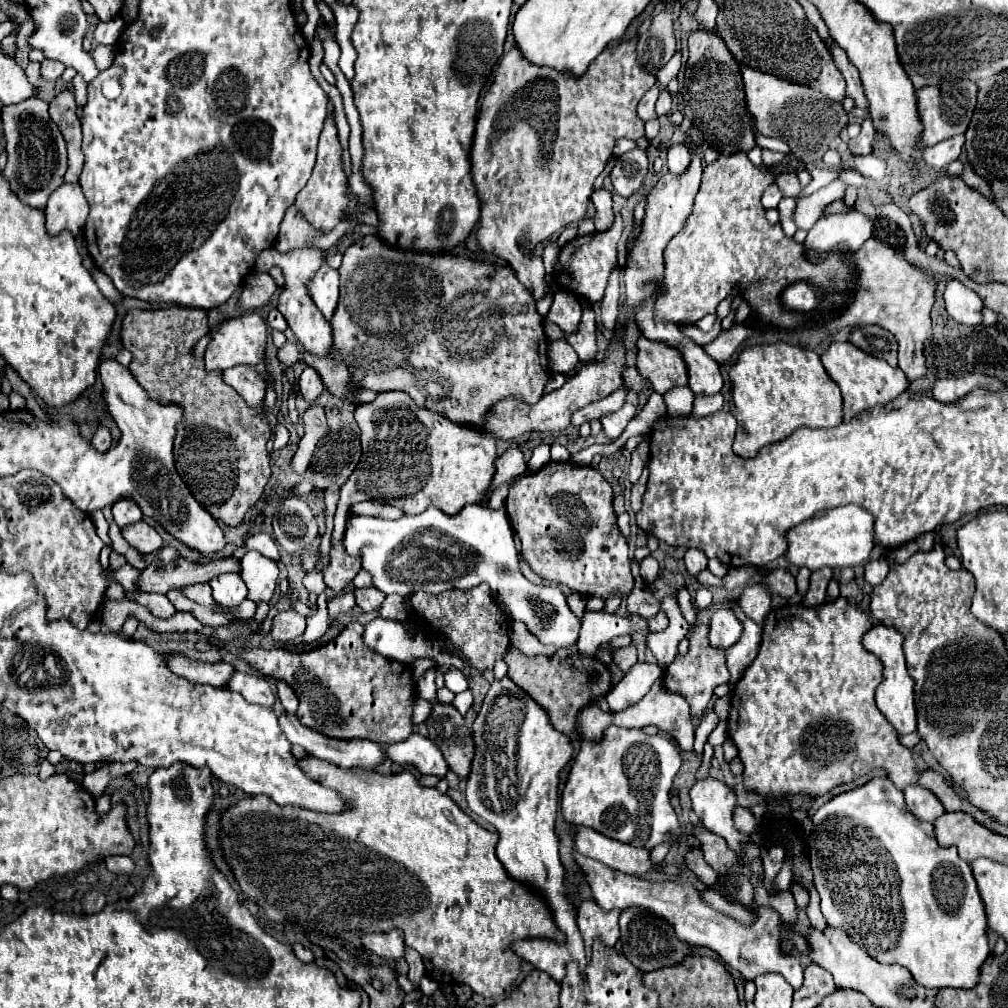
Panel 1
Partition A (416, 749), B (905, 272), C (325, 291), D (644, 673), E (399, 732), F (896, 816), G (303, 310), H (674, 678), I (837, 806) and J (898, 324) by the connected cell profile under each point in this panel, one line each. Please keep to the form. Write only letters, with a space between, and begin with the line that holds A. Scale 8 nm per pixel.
A
B J
C
D
E
F I
G
H

